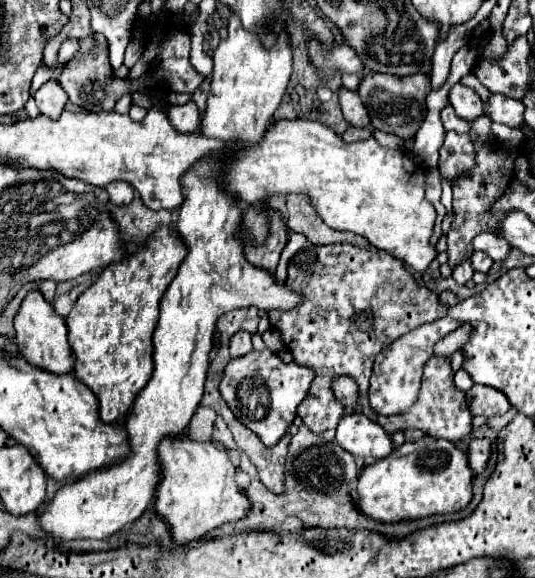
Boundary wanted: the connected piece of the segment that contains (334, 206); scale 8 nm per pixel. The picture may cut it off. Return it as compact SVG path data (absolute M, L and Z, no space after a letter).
M279 120L269 126L261 144L235 152L223 182L227 192L235 192L243 210L267 198L303 194L329 228L359 234L419 272L437 256L429 244L435 208L425 200L425 168L409 152L385 150L373 138L345 144L319 122Z

